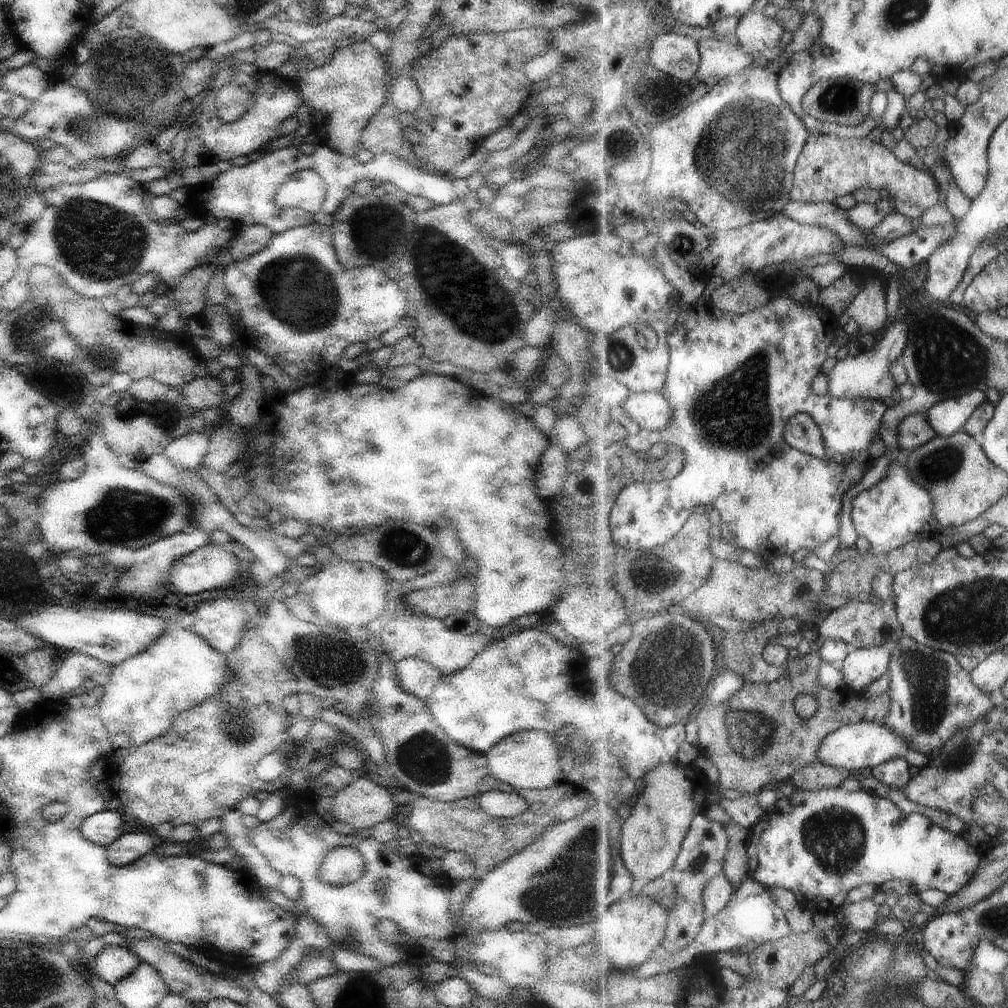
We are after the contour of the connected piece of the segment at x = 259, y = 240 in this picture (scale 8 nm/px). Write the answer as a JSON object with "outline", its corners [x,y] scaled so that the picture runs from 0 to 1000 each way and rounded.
{"outline":[[[254,222],[235,229],[228,241],[232,259],[241,258],[262,248],[272,237],[272,230],[266,225]]]}

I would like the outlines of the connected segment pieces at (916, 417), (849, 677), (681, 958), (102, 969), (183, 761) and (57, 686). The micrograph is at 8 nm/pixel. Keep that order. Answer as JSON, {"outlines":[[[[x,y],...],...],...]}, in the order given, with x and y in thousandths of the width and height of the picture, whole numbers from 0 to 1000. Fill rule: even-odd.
{"outlines":[[[[908,410],[901,413],[890,426],[890,436],[899,446],[913,445],[929,435],[931,429],[921,419],[919,411]]],[[[884,639],[851,644],[836,659],[840,683],[856,688],[884,664],[886,651]]],[[[745,872],[730,884],[726,895],[708,911],[701,911],[694,930],[682,941],[666,946],[656,938],[647,950],[639,957],[631,960],[628,965],[634,970],[647,971],[655,966],[662,966],[669,962],[687,958],[695,948],[713,944],[725,944],[728,940],[736,941],[746,935],[772,935],[788,926],[786,919],[782,917],[781,905],[776,903],[766,891],[765,883]]],[[[106,938],[91,954],[92,966],[115,979],[115,976],[130,966],[138,958],[138,951],[133,944],[121,938]]],[[[250,610],[246,613],[246,625],[238,635],[236,645],[226,651],[232,673],[218,688],[214,688],[214,692],[179,708],[166,728],[161,728],[141,740],[117,742],[113,744],[113,748],[104,750],[104,787],[108,791],[117,792],[121,806],[141,814],[146,823],[153,825],[162,815],[167,815],[173,822],[182,817],[188,817],[196,822],[202,813],[221,812],[228,804],[235,803],[235,799],[241,796],[242,792],[252,791],[256,785],[264,785],[267,788],[288,779],[288,766],[294,760],[295,746],[290,740],[291,735],[287,728],[288,719],[285,716],[288,709],[284,706],[282,694],[284,690],[294,688],[294,675],[288,667],[282,665],[270,641],[256,631],[253,612],[254,610]],[[270,746],[286,749],[286,768],[278,770],[274,776],[263,776],[254,769],[254,760]]],[[[71,646],[53,667],[50,676],[41,683],[42,692],[62,695],[71,685],[83,681],[83,677],[88,674],[95,673],[96,681],[104,681],[109,677],[111,663],[113,661],[91,651]]]]}

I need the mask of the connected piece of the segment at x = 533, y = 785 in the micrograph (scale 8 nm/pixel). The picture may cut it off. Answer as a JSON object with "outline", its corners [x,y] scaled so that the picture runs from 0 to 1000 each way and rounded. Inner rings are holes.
{"outline":[[[518,724],[500,732],[481,748],[486,767],[496,776],[514,784],[541,784],[561,775],[552,729],[540,724]]]}

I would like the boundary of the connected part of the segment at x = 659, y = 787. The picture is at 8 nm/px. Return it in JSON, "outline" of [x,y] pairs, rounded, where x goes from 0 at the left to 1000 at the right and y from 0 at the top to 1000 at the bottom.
{"outline":[[[673,755],[653,760],[639,772],[636,787],[622,803],[618,821],[619,857],[633,875],[647,875],[671,859],[688,815],[704,800],[700,787],[708,780],[701,773],[693,762]]]}

